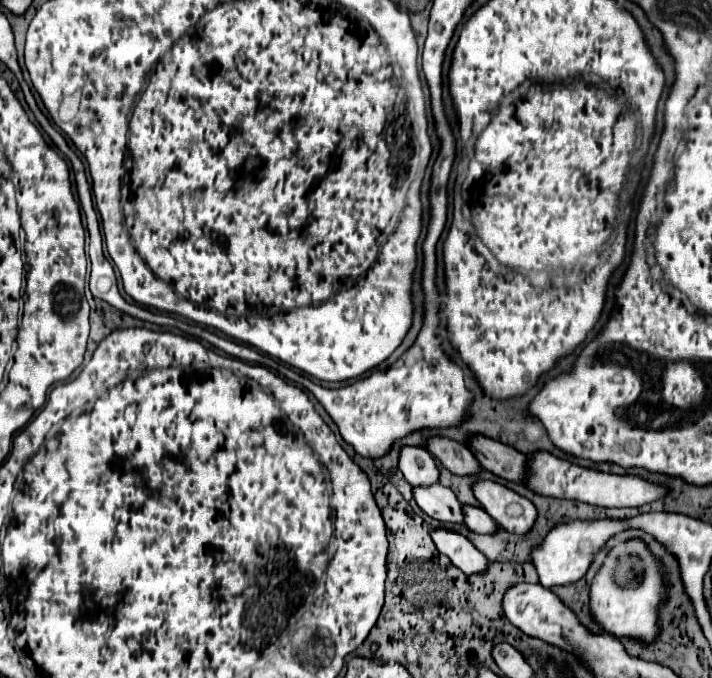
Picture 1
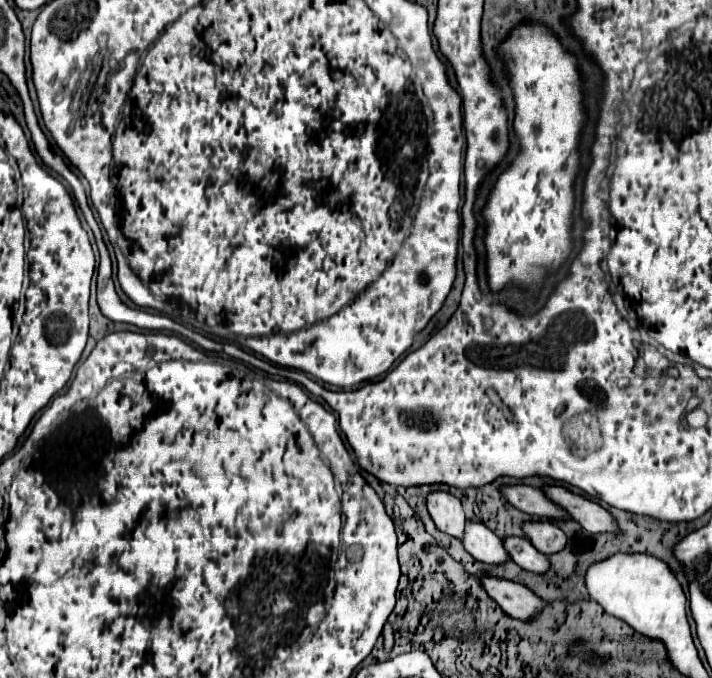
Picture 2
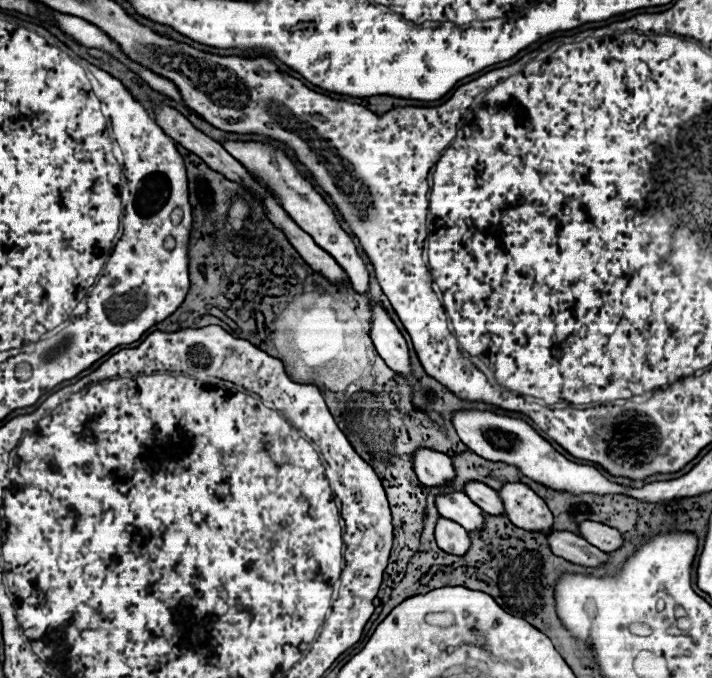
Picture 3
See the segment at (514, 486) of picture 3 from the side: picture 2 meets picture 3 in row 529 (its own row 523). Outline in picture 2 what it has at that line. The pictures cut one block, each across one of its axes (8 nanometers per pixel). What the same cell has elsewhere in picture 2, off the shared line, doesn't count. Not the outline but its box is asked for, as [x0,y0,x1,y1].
[522,520,566,556]

